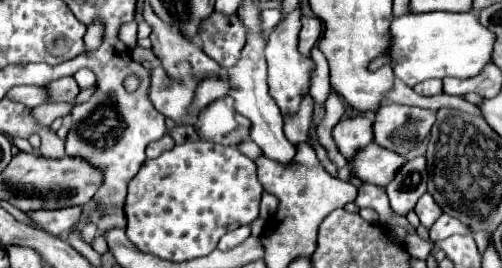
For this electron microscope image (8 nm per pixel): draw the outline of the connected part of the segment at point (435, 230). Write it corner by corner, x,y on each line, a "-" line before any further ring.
442,214
442,216
434,222
434,226
430,228
430,238
432,238
434,242
444,240
444,238
448,238
448,236
452,236
452,234
472,234
472,228
468,228
466,224
462,224
460,220
456,220
456,218
448,216
448,214

